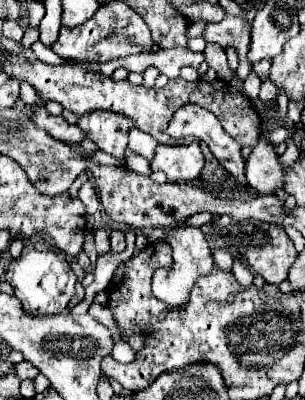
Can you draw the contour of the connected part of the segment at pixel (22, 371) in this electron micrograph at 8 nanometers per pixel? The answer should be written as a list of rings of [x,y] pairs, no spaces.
[[[24,360],[24,362],[16,364],[16,376],[20,380],[24,380],[24,378],[36,378],[38,376],[38,368],[34,364],[30,364],[30,362]]]

